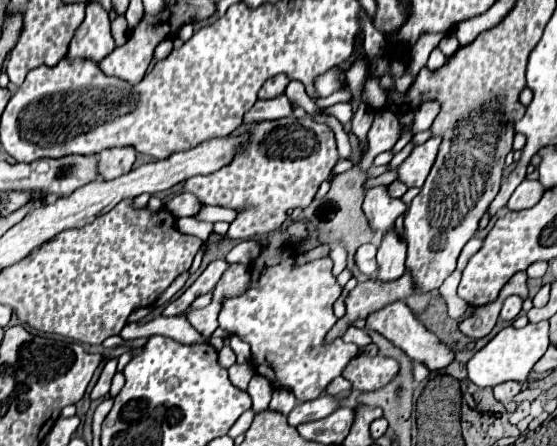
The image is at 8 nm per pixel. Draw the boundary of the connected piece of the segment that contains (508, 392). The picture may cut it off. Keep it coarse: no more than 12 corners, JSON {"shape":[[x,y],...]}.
{"shape":[[515,381],[497,385],[495,399],[505,403],[521,391]]}

